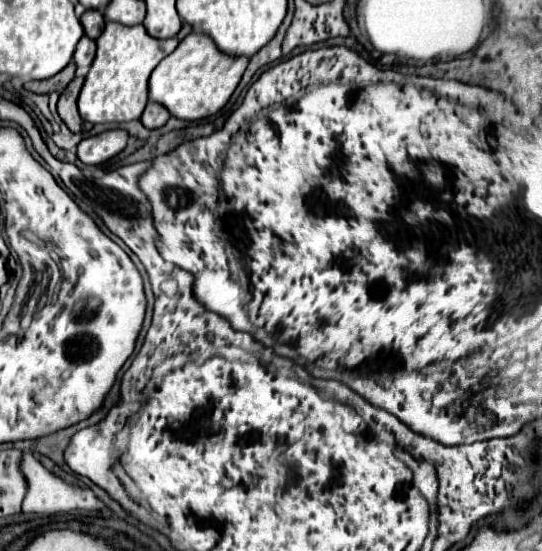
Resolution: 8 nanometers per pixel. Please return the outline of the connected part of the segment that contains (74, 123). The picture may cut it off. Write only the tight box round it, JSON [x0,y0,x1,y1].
[57,77,83,133]

